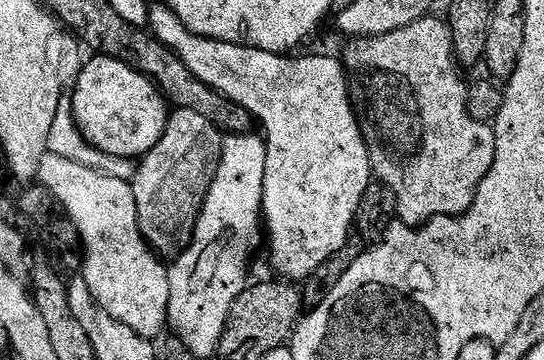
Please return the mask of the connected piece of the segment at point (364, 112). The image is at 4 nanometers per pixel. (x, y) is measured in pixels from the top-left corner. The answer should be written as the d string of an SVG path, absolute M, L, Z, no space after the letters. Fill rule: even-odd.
M429 16L414 20L414 24L406 24L406 28L398 28L394 32L379 34L373 38L353 38L342 53L342 65L348 75L348 93L352 96L352 107L356 109L356 118L360 122L360 131L368 141L370 164L372 173L383 184L394 192L396 197L396 218L408 226L423 226L431 218L454 218L458 214L465 214L474 204L476 190L486 180L486 172L494 164L496 151L496 132L487 122L474 120L468 111L469 83L464 82L462 67L456 60L456 49L452 43L452 30L443 17Z

